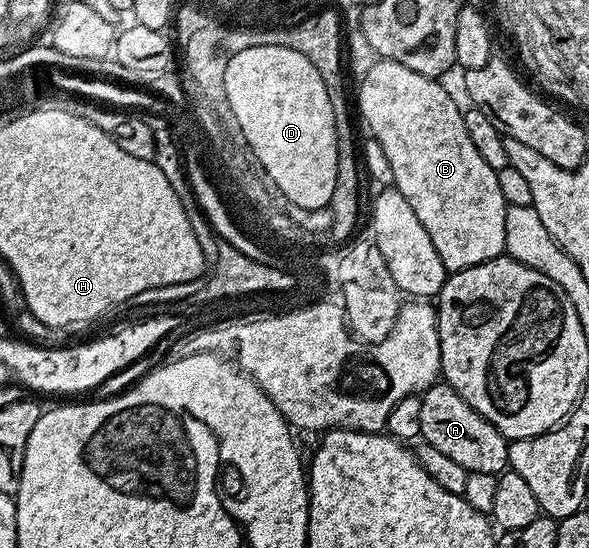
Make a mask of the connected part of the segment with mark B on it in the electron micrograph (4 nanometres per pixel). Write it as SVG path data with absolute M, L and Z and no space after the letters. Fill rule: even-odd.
M377 59L371 69L367 71L365 77L360 78L359 85L361 86L357 89L355 105L356 108L357 105L361 108L361 117L365 120L366 127L369 128L368 132L381 144L383 155L387 155L387 163L391 163L393 185L403 195L403 199L407 199L407 203L411 203L411 211L415 211L415 215L419 215L419 223L423 223L423 227L427 227L427 235L431 235L431 243L435 243L435 251L439 251L439 259L443 259L445 270L456 271L467 267L475 267L479 263L493 261L496 257L500 257L505 253L505 210L507 206L503 194L499 192L497 170L487 167L486 161L479 156L479 151L475 151L475 147L471 144L471 139L467 135L462 106L459 107L453 102L452 95L440 85L441 83L440 80L421 75L401 63Z

